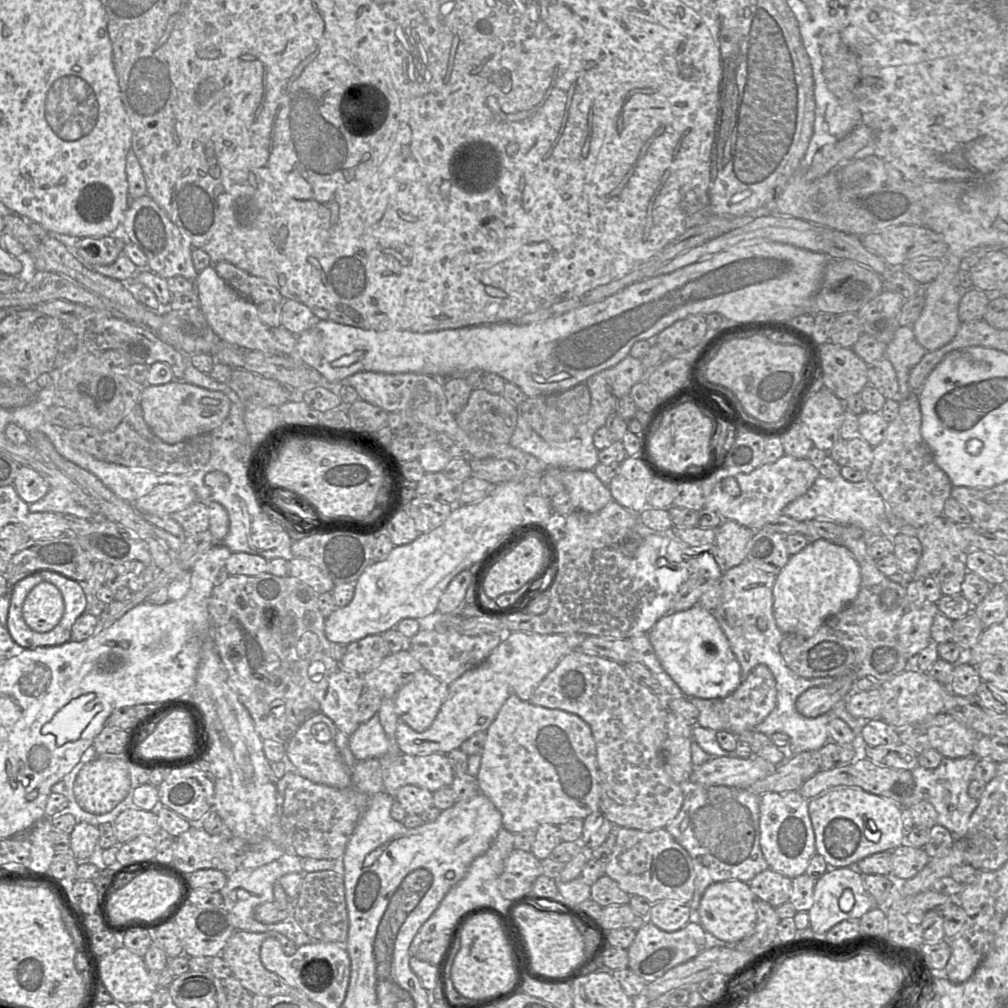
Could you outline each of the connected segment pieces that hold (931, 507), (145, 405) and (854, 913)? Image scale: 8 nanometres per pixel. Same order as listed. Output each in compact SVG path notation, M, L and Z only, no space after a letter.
M917 395L900 401L896 418L888 424L884 440L873 447L867 480L880 493L889 508L903 522L920 528L943 515L945 501L954 488L947 474L936 464L921 435L921 410Z
M172 381L144 386L138 406L150 430L162 441L175 444L217 429L228 417L234 397L233 391L227 395L184 381Z
M855 867L829 869L816 880L813 904L807 911L809 927L814 933L825 934L836 924L847 919L860 919L875 907L876 902L864 887L863 875Z

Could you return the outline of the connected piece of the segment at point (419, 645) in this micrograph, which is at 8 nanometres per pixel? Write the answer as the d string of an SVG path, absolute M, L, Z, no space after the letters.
M421 629L410 639L408 652L421 664L424 671L450 685L465 672L482 663L504 638L505 636L495 634L468 636L455 631Z

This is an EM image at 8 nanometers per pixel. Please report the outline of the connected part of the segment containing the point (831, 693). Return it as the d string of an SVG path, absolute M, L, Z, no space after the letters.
M837 677L825 687L813 687L798 696L795 702L796 711L808 718L830 713L840 701L853 692L856 677Z

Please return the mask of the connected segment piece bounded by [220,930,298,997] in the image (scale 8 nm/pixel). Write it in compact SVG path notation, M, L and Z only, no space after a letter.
M237 930L228 940L220 956L229 964L233 977L238 979L242 986L252 995L257 994L266 997L272 997L275 995L288 995L291 986L288 985L277 974L268 971L260 959L261 945L269 937L276 939L287 955L294 954L298 949L298 946L296 946L294 942L275 931L263 933Z

